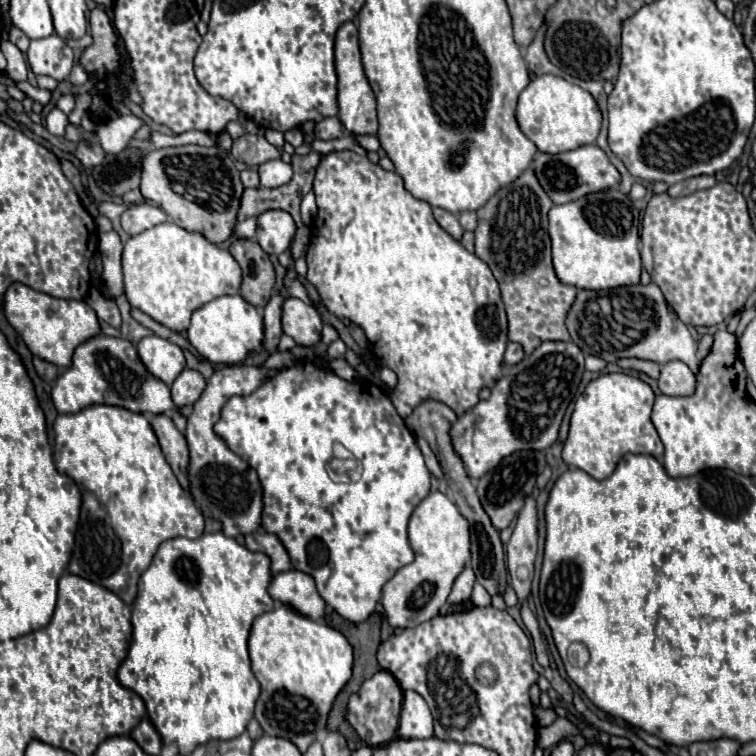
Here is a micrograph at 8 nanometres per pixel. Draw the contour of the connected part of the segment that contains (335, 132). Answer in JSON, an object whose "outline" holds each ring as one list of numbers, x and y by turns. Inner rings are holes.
{"outline":[[324,118,322,122,316,124,314,136,320,140,336,140,344,136,344,126,338,118]]}

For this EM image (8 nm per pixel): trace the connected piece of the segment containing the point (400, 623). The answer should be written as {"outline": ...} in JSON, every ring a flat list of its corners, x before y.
{"outline":[[430,492,412,512,408,522,410,546,416,552,412,564,400,568,382,590,384,614,394,628,414,628,438,614,456,576,470,560,470,528,456,504,442,492]]}

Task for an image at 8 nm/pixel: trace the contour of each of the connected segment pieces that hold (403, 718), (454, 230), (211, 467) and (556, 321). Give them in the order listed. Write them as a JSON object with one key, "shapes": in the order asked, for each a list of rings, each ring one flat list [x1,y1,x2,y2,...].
{"shapes":[[[406,690,404,692,404,704,402,704,402,714,400,714,400,726,398,726,398,736,402,738,430,738,434,734,432,726,432,714,424,698,414,692]],[[434,208,434,218,436,218,436,222,438,222,452,238,460,240,460,236,464,234,464,228,462,228,460,222,456,220,456,214,452,214,452,212,444,210,444,208]],[[224,366,212,374,200,400,196,400,194,410,188,416,184,436,190,448,190,494,202,510,212,512,212,516,222,522,222,532,226,536,252,534,260,528,264,492,256,470,236,456,236,452,232,452,220,436,216,436,214,424,220,420,220,412,232,396,248,396,248,392,256,392,256,388,260,388,260,380,268,380,268,376,276,376,276,372,278,370,264,366]],[[528,168,476,210,476,256,490,266,500,284,502,302,508,312,508,340,522,344,526,354,532,354,546,340,570,340,564,320,578,290,576,286,562,284,554,272,548,208,552,208,552,200,548,200,536,174]]]}

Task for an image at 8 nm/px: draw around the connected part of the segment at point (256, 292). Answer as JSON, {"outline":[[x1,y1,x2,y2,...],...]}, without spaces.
{"outline":[[244,238,236,240,230,246,230,252,244,272,240,296,246,302,254,304,258,310,262,310,274,292,276,284,274,264,270,262,268,254,260,248,260,244,254,240]]}

